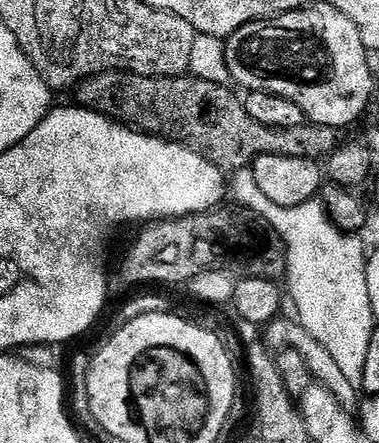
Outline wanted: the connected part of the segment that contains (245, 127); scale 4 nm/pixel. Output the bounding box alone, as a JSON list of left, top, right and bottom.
[76,71,339,173]

